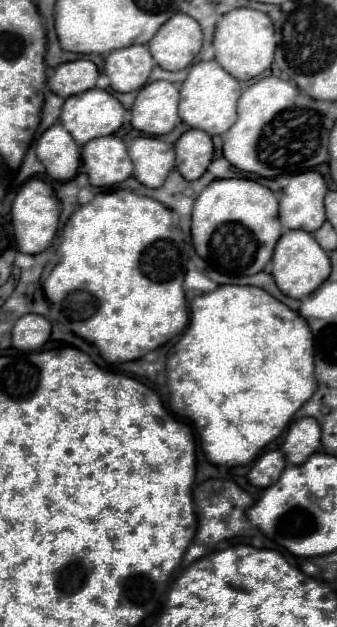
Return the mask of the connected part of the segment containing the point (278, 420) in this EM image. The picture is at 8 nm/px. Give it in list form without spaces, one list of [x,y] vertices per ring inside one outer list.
[[[218,286],[208,294],[196,296],[189,311],[188,328],[168,352],[166,374],[170,406],[194,428],[200,446],[212,464],[250,464],[284,432],[294,412],[316,390],[312,332],[298,312],[256,286]]]

